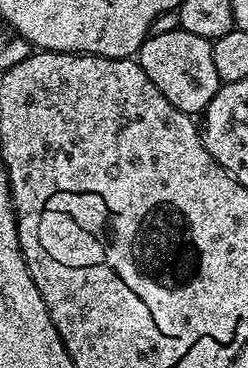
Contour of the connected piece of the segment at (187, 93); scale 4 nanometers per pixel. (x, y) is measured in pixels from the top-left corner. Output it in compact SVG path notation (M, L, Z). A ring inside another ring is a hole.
M178 27L167 29L164 33L152 32L143 41L137 54L139 66L153 79L153 87L173 103L182 113L202 114L207 104L217 95L220 87L217 66L213 64L211 42L201 35L189 35L189 31Z

